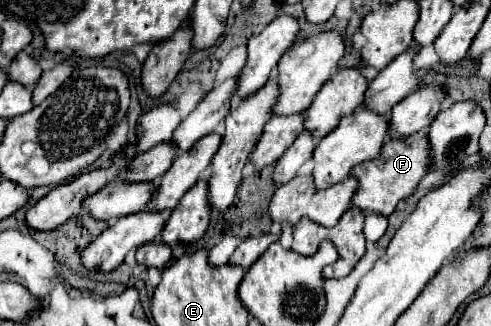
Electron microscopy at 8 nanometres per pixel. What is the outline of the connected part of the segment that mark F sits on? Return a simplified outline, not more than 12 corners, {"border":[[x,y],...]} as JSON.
{"border":[[427,132],[353,168],[353,204],[391,216],[429,172]]}

